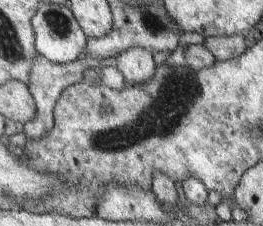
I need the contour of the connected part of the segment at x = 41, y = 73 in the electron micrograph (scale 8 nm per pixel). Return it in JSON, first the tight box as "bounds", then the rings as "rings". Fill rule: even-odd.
{"bounds":[25,53,108,142],"rings":[[[38,53],[37,62],[34,63],[33,74],[30,76],[30,84],[28,85],[36,105],[38,106],[38,116],[36,120],[25,124],[25,136],[30,139],[30,142],[36,142],[40,138],[44,138],[46,134],[50,134],[55,128],[55,107],[64,93],[66,88],[71,85],[76,85],[84,81],[86,70],[92,69],[99,72],[101,68],[108,67],[108,62],[104,62],[106,58],[98,58],[98,56],[86,56],[86,58],[78,58],[73,63],[54,64],[50,62],[46,56]]]}

